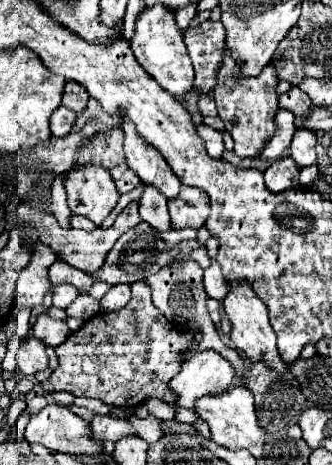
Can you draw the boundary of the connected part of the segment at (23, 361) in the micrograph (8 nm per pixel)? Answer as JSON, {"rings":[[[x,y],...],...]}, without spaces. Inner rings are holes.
{"rings":[[[29,335],[17,353],[17,361],[19,361],[19,369],[23,371],[23,375],[31,377],[37,371],[43,371],[49,367],[49,357],[45,353],[45,343],[35,339],[33,335]]]}

